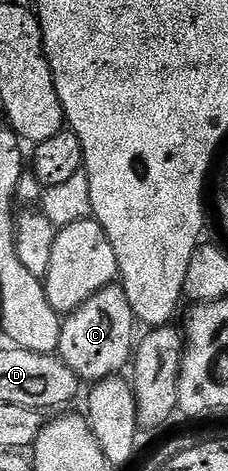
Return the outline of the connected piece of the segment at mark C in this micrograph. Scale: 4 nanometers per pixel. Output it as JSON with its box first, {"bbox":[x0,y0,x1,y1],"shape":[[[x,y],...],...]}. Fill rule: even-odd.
{"bbox":[56,285,136,384],"shape":[[[121,285],[105,287],[62,319],[56,354],[83,384],[99,383],[104,378],[127,370],[136,347],[134,327],[136,320],[124,288]]]}

